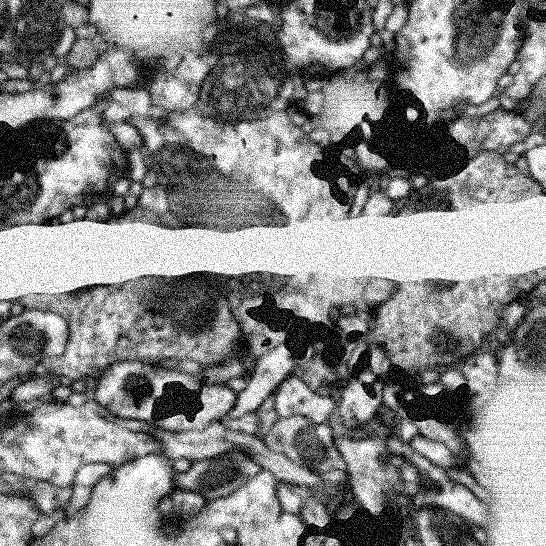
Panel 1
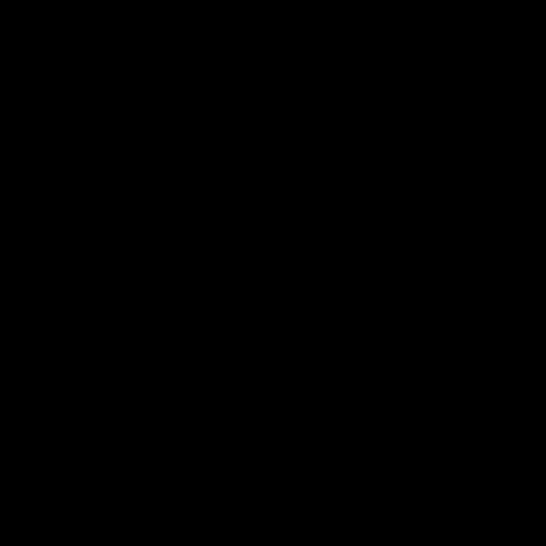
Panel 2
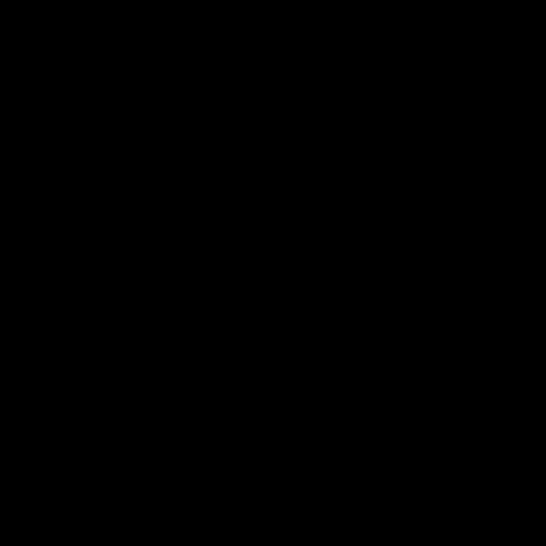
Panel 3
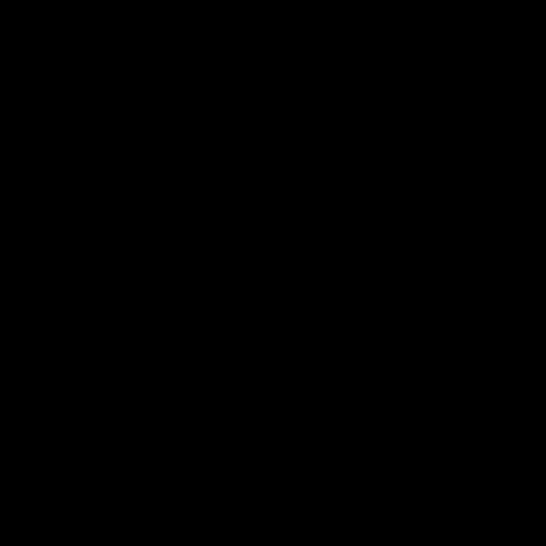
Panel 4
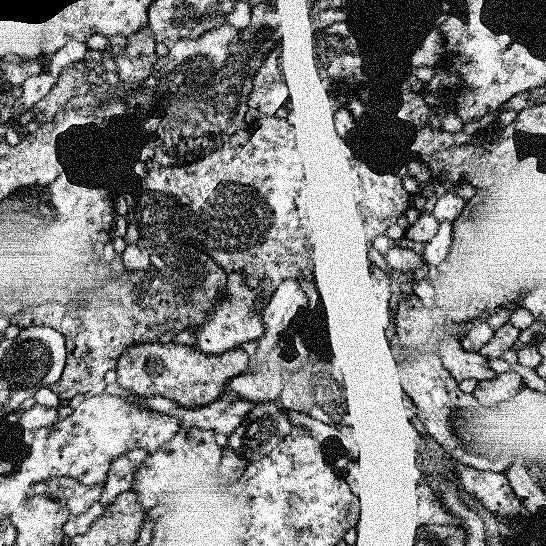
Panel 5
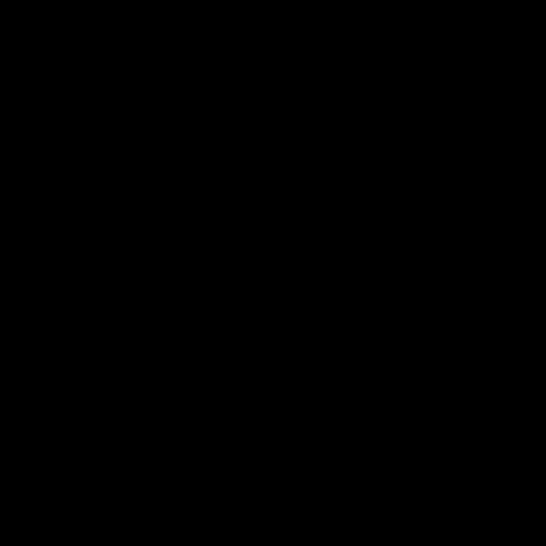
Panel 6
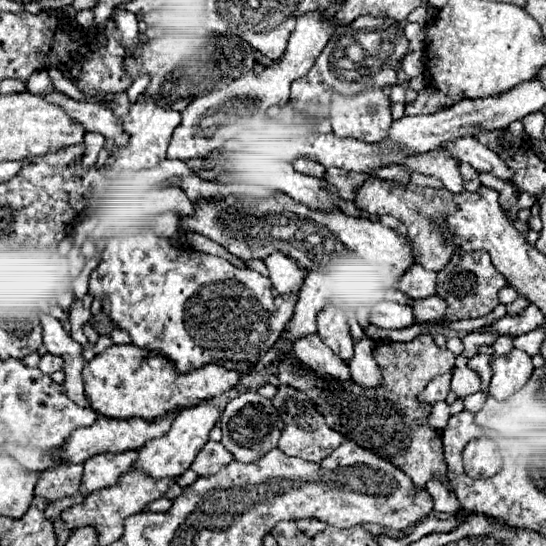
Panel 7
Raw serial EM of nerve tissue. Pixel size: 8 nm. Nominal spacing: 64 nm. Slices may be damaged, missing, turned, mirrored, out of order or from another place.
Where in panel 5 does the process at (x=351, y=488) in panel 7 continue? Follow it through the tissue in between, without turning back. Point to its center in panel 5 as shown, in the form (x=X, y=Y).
(x=273, y=541)

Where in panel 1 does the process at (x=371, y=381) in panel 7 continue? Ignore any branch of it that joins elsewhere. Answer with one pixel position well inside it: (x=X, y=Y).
(x=435, y=429)

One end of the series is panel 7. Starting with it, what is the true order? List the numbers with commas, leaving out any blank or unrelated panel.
7, 5, 1

